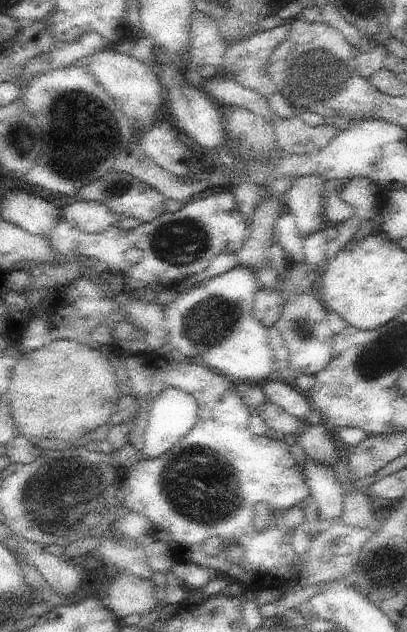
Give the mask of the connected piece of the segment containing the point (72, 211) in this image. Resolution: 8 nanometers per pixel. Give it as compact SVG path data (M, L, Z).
M79 200L61 209L68 223L87 233L103 233L117 224L115 214L96 201Z

